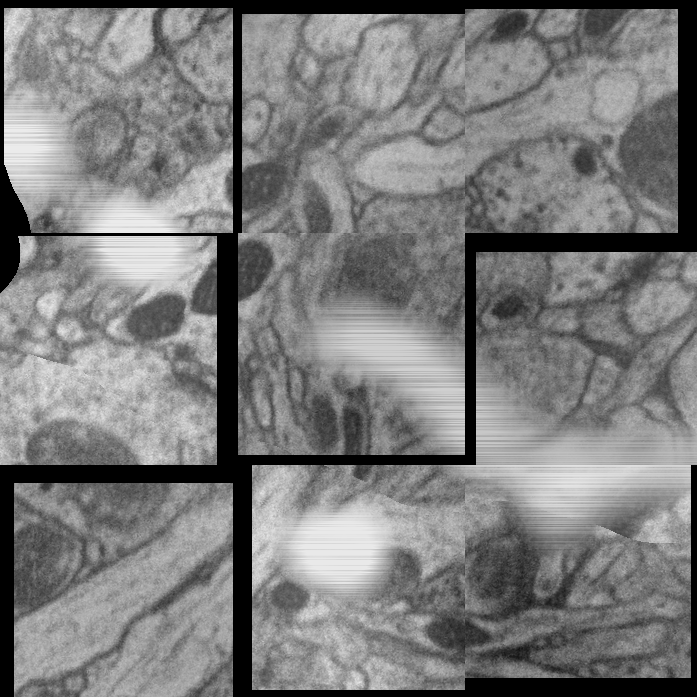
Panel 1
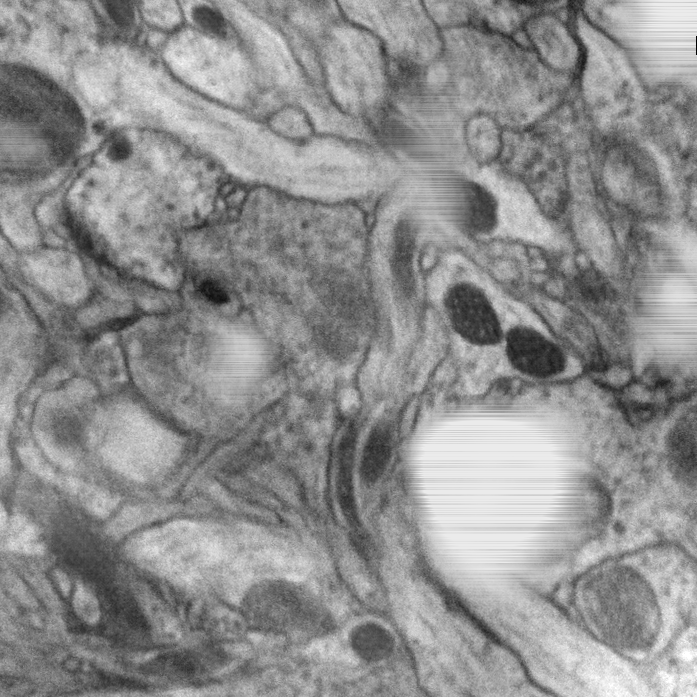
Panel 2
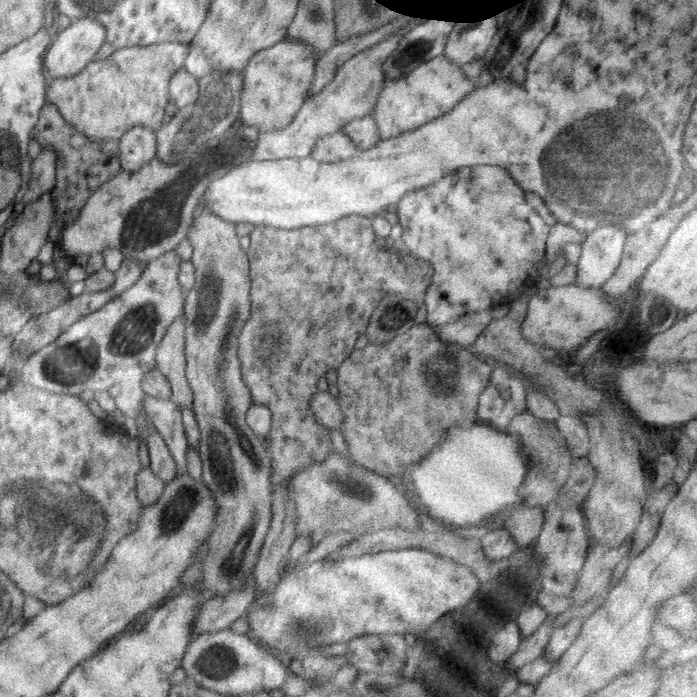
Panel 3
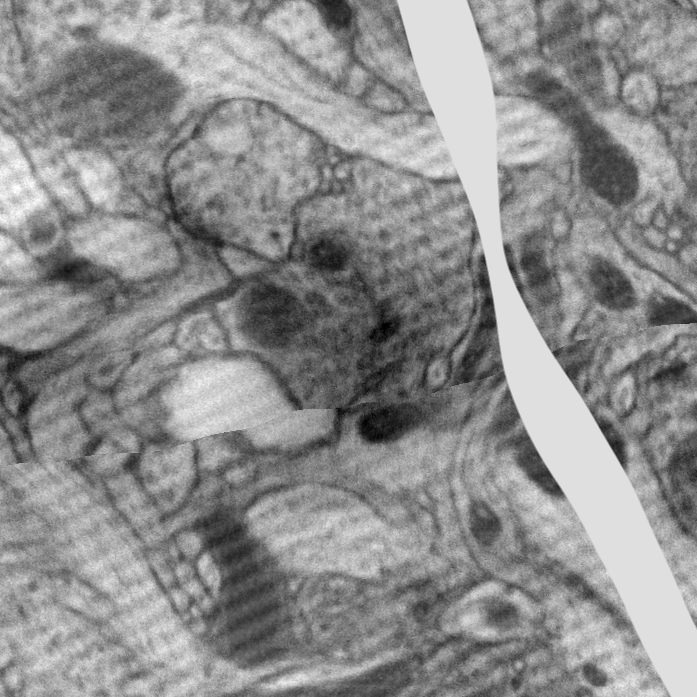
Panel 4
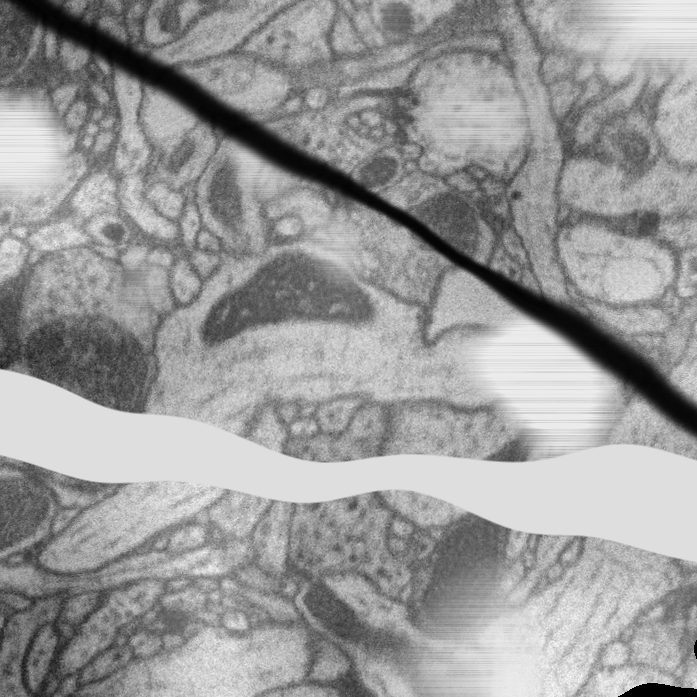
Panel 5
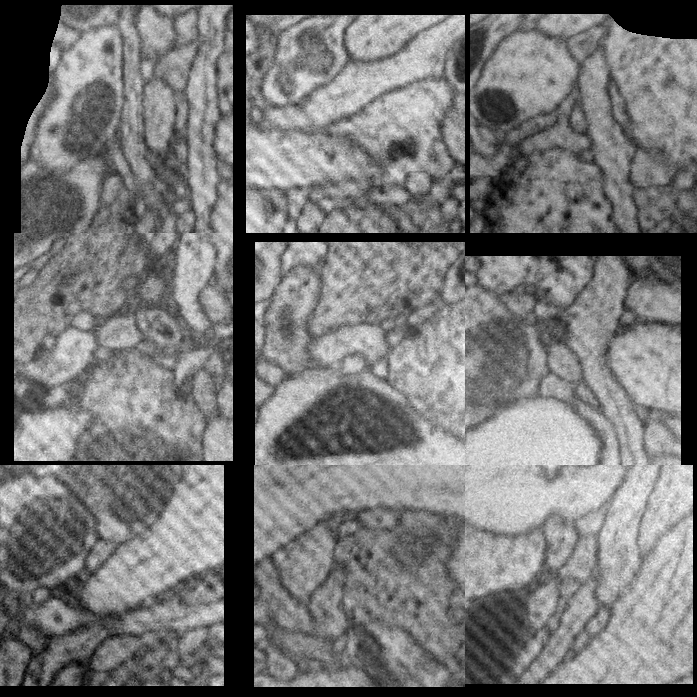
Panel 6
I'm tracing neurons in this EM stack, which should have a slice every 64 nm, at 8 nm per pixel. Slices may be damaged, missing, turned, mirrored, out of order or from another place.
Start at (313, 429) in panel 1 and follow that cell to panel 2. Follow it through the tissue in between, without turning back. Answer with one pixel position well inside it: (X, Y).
(364, 450)

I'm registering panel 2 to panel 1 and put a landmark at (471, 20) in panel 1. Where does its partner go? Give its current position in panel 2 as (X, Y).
(246, 18)

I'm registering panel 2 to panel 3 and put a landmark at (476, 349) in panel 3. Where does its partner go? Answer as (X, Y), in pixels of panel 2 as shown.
(132, 314)

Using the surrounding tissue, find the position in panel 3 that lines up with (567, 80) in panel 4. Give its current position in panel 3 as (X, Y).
(211, 139)

